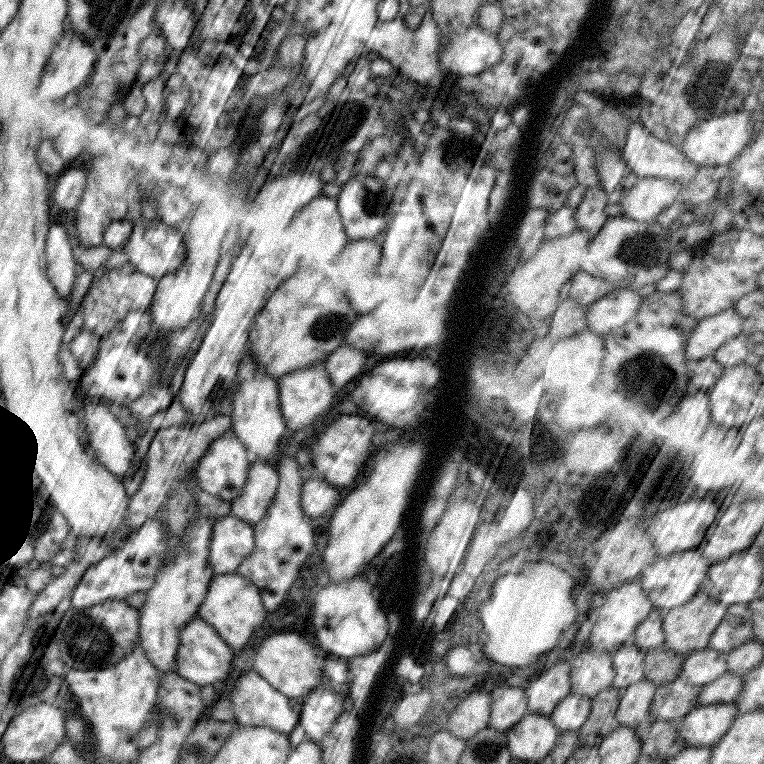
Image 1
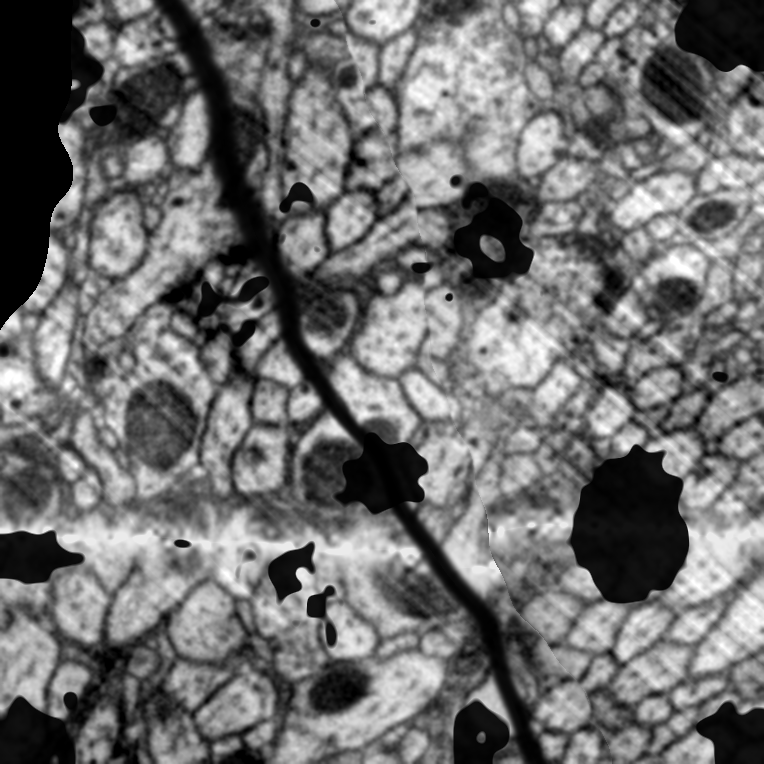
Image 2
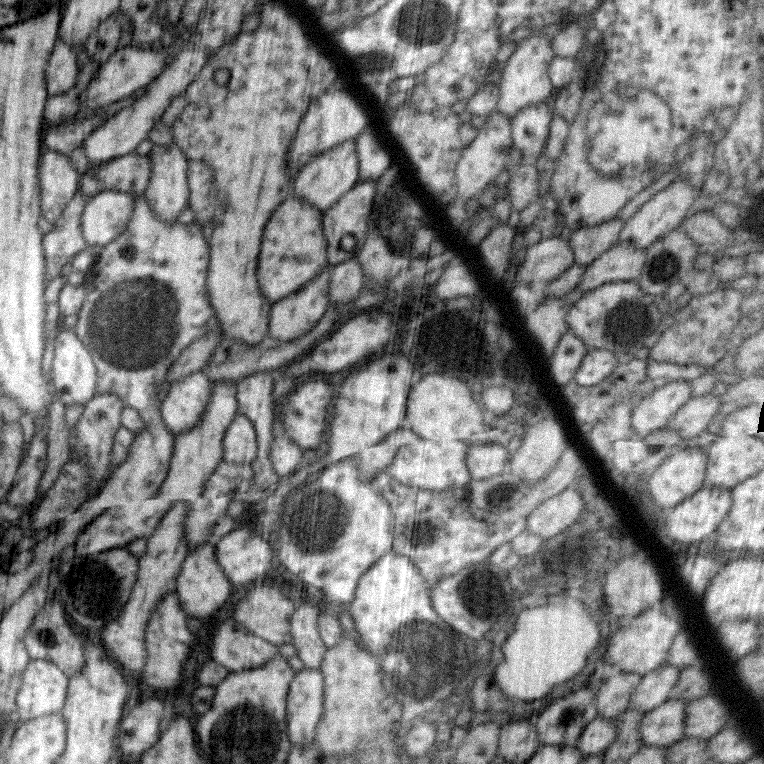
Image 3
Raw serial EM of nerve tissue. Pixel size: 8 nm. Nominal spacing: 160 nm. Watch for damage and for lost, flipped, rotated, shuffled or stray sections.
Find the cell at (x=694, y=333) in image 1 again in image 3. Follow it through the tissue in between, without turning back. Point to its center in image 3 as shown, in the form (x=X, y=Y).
(x=654, y=412)

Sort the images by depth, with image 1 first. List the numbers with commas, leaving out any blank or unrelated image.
1, 3, 2

